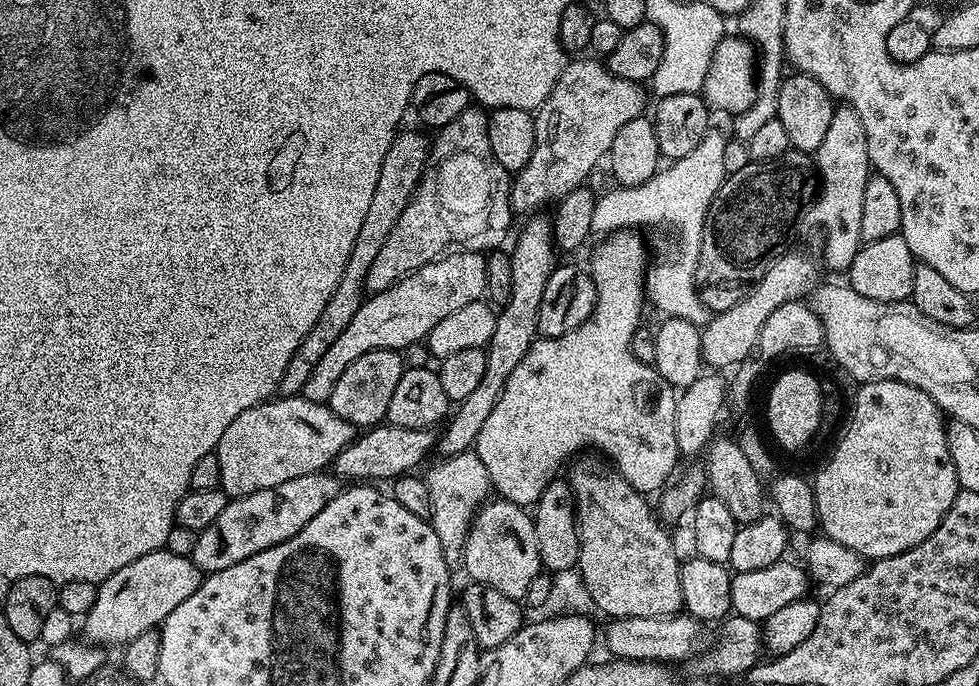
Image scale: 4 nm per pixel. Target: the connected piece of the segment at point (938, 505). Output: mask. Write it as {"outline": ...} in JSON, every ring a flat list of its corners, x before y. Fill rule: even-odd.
{"outline":[[890,379,869,380,861,383,857,388,860,389,856,392,856,405,853,408,851,405,850,415,835,441,835,444,837,443,836,449,833,450,832,457,821,466,816,480,814,479,816,518,819,531,827,536,829,540,846,546,846,550,854,550,854,554,863,556,865,561,875,562,890,558,894,554,902,554,906,550,918,546,918,542,930,538,930,534,934,534,934,530,938,530,942,518,950,510,958,491,958,485,954,474,954,462,950,462,950,446,946,446,946,416,945,413,940,411,940,407,934,402,934,398,930,398,930,394,926,394,906,382]]}

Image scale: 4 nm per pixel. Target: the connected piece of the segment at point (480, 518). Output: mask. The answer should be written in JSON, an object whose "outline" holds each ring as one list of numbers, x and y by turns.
{"outline":[[503,498,489,499,481,504,480,511,472,517,468,537,464,543,462,568,468,571,468,580,494,586,494,590,510,598,523,601,530,582,542,570,538,554,536,522,521,505]]}

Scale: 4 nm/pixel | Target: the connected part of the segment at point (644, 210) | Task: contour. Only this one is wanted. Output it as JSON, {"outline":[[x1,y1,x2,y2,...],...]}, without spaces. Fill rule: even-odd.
{"outline":[[710,130,686,158,671,161,638,186,614,186,593,201,591,229,612,234,636,228,656,228,668,236,656,248,662,254,645,269,645,295,664,312,694,325,703,326,712,317,700,297,698,275,704,219,718,189,728,175,724,136]]}

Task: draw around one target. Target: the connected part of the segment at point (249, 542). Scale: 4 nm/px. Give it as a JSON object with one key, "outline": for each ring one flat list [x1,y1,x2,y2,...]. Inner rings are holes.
{"outline":[[322,471,302,474,302,478,290,478,290,482,270,486,270,490,258,490,254,494,229,499,222,514,218,514,210,526,196,533,190,558,201,573,226,570,226,566,234,566,234,562,242,562,242,558,250,558,250,554,258,554,294,538,294,534,298,534,298,530,302,530,302,526,306,526,306,522,310,522,310,518,314,518,314,514,318,514,318,510,322,510,322,506,341,491,341,481]]}

